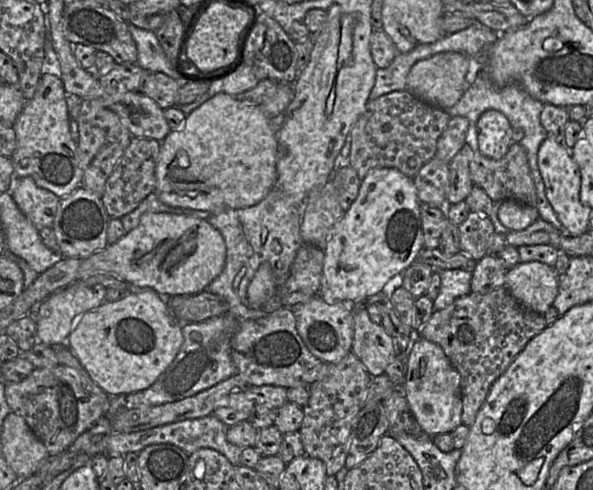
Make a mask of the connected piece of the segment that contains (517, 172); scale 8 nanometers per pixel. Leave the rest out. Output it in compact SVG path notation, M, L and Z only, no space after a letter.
M513 142L507 153L499 160L488 158L479 150L472 151L469 170L473 185L481 187L494 202L516 200L536 206L536 187L531 176L526 150L519 142Z

